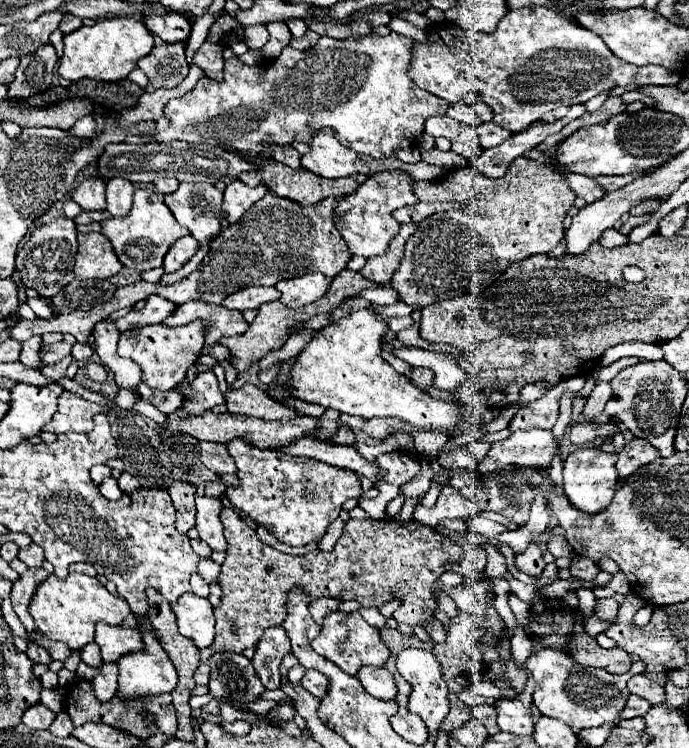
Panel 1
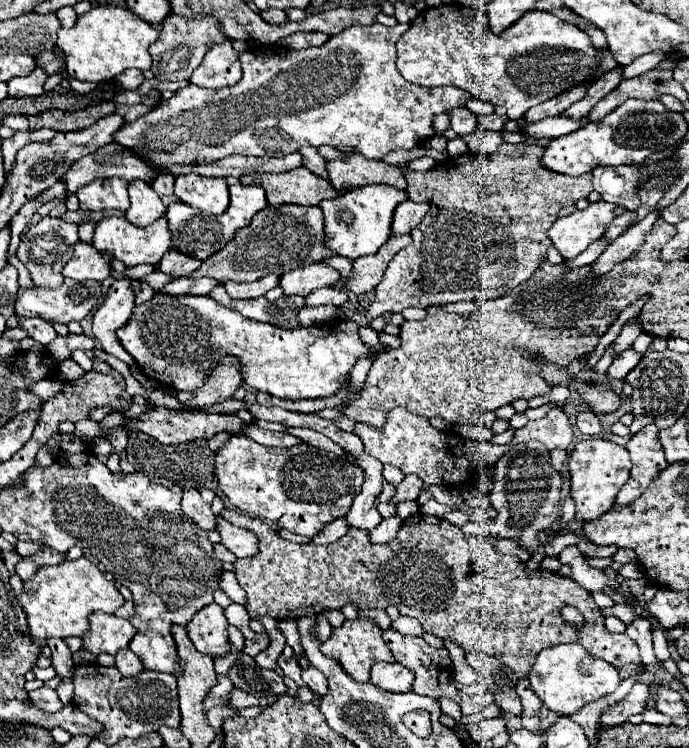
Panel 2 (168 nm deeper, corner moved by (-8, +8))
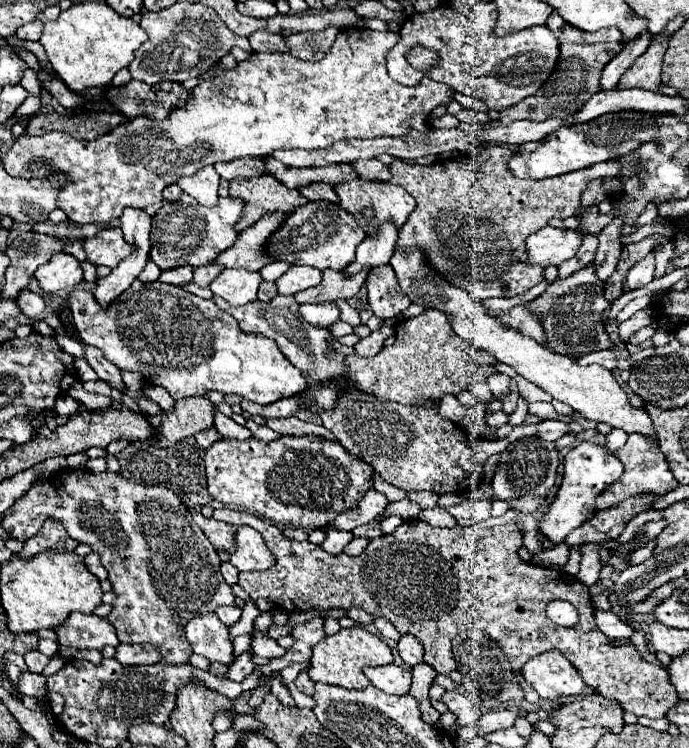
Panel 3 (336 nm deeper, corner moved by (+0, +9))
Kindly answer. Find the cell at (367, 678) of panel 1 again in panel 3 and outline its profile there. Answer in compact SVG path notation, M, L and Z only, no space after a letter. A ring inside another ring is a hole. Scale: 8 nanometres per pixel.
M383 665L383 667L365 667L365 675L377 689L389 695L407 695L411 685L411 671L403 665Z

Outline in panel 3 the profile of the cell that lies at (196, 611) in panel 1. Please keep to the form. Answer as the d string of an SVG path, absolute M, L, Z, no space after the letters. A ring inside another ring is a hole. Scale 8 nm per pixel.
M215 613L193 617L183 631L193 647L193 653L227 665L233 661L233 643L229 639L227 625L223 625Z

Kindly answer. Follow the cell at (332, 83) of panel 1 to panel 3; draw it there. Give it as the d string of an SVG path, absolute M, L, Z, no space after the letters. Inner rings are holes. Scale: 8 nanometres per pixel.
M349 27L345 31L339 31L331 49L327 51L327 55L321 59L321 61L301 61L289 53L251 53L249 59L237 63L237 69L233 71L227 71L211 81L203 81L199 83L197 87L189 89L189 105L185 105L185 109L173 109L173 113L169 113L169 117L161 119L161 121L151 121L149 117L135 117L135 119L129 119L127 123L121 123L117 127L113 127L109 133L93 139L93 141L75 141L70 135L65 133L45 133L41 137L31 137L31 135L21 135L9 149L9 153L5 155L3 159L3 167L9 171L11 177L21 177L21 179L31 179L31 177L37 177L37 179L43 179L45 175L53 173L53 171L63 171L69 175L69 181L65 185L65 189L61 189L59 193L59 199L57 199L57 205L67 213L67 217L75 223L105 223L109 219L115 219L115 217L121 217L121 211L125 209L125 205L133 205L133 207L145 207L145 205L153 205L157 201L161 201L161 191L165 189L165 185L171 185L177 181L177 177L183 177L183 175L191 175L191 173L197 173L199 169L207 167L207 165L215 165L217 161L233 161L233 159L241 159L241 157L265 157L269 153L273 153L275 149L325 149L329 145L335 145L337 141L341 139L375 139L375 137L403 137L405 133L409 131L421 131L421 129L431 129L429 123L425 121L425 117L429 117L429 113L437 107L437 105L447 105L449 101L455 99L455 91L441 85L441 83L435 83L435 81L429 81L425 79L423 85L415 85L415 87L405 87L397 81L393 81L389 75L387 75L387 69L385 69L385 55L387 51L399 41L399 33L393 33L393 31L385 31L385 33L379 33L379 31L371 31L371 29L355 29L355 27ZM41 157L43 159L49 159L53 163L51 169L45 171L45 165L41 163ZM33 163L31 167L31 173L27 173L27 165Z

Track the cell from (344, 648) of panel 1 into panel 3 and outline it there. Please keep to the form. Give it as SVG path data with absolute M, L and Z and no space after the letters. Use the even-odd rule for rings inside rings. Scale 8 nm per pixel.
M357 625L351 629L341 629L339 633L321 639L313 647L309 677L313 681L339 685L345 689L365 689L369 685L369 679L363 675L363 667L367 667L367 665L389 665L389 663L393 663L391 649L379 639L379 635Z

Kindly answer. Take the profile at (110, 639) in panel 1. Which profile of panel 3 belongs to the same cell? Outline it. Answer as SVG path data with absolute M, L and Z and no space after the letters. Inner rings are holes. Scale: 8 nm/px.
M71 613L57 629L59 645L75 647L75 649L97 649L103 651L107 645L117 647L119 639L113 629L113 625L97 615L85 615L85 613Z

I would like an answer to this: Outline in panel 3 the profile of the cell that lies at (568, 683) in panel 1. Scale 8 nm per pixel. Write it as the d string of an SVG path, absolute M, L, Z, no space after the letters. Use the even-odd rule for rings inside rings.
M557 649L529 659L523 665L521 675L539 693L539 697L547 701L561 701L565 697L575 699L587 689L583 677L573 669L573 663Z

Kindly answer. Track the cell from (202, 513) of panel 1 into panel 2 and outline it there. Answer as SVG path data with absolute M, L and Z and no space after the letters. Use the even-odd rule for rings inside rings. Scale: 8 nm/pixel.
M217 516L217 532L221 534L221 544L231 550L237 558L253 558L257 556L257 536L251 530L237 528Z

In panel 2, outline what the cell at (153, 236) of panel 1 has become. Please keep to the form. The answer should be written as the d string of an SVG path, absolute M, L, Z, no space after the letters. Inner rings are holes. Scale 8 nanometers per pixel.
M103 218L97 226L95 226L95 238L93 238L93 246L99 252L107 252L113 254L113 258L121 260L125 266L135 266L135 264L159 264L159 260L163 258L163 254L171 248L169 246L169 228L167 228L167 218L161 218L157 222L153 222L153 226L131 226L125 218Z

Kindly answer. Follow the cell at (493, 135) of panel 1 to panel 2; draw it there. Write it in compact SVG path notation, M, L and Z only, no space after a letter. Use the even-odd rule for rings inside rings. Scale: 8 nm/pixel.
M489 114L489 116L479 116L477 120L479 120L479 124L481 124L481 126L485 126L485 128L489 128L489 130L495 130L495 132L501 132L503 124L505 124L509 118L507 118L507 116Z

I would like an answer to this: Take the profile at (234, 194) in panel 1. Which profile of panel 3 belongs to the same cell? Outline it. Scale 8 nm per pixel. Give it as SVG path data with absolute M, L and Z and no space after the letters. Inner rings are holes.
M219 197L217 207L207 208L201 205L179 205L171 203L159 209L153 215L151 229L151 253L149 257L161 269L173 269L179 265L201 267L211 263L217 253L233 247L237 241L237 221L241 219L245 205L237 197Z

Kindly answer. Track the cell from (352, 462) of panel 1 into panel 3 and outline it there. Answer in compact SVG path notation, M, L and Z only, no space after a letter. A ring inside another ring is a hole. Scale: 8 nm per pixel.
M215 413L215 429L229 439L253 439L251 431L247 427L241 427L239 423L235 423L231 417L223 415L223 413Z

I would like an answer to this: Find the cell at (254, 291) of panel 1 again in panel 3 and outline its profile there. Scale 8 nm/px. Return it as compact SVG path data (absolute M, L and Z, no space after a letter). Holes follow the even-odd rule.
M223 269L209 289L223 297L229 305L245 305L257 299L257 289L261 285L261 275L245 269Z

